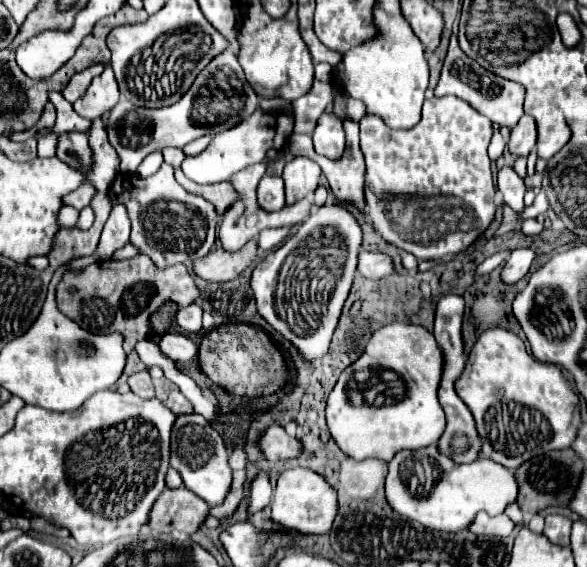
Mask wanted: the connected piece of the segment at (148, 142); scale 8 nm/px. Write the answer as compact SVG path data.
M226 49L198 73L196 81L178 103L164 109L142 109L126 99L120 99L120 103L104 115L104 127L120 157L120 171L136 173L148 153L164 147L184 147L202 135L216 135L248 119L256 109L258 95L246 81L232 49Z

